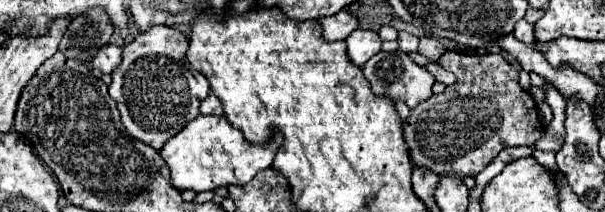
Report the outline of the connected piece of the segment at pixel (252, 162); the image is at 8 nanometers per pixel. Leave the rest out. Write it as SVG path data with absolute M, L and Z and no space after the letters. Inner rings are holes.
M199 115L193 119L181 133L171 137L161 149L161 157L171 169L171 183L177 189L193 189L197 193L211 191L221 185L245 185L257 171L271 167L277 149L281 147L281 133L275 133L273 139L265 145L251 145L245 141L243 133L233 127L223 115Z

